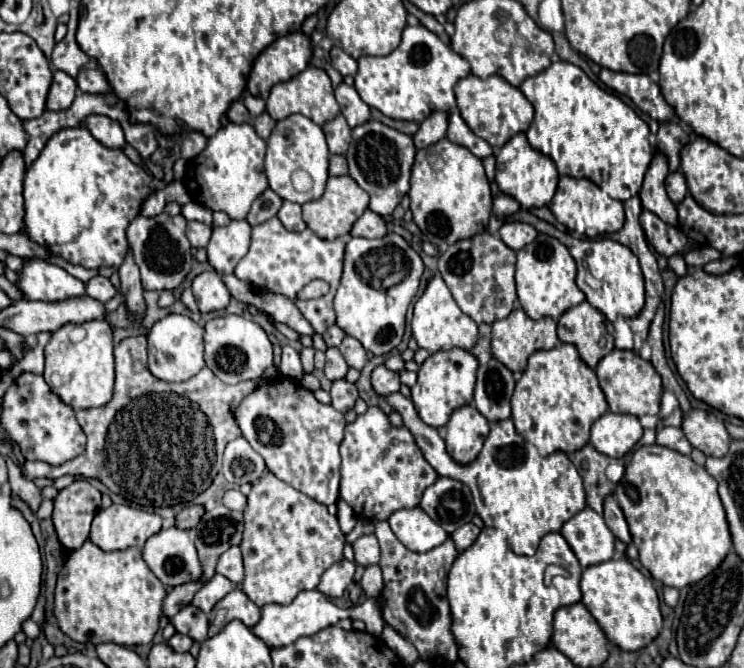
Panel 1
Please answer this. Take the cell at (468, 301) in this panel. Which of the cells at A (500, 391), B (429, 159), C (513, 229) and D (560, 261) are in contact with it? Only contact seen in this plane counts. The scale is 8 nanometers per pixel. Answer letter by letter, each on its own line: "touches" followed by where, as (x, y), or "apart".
A: apart
B: touches (460, 239)
C: touches (506, 244)
D: touches (514, 276)

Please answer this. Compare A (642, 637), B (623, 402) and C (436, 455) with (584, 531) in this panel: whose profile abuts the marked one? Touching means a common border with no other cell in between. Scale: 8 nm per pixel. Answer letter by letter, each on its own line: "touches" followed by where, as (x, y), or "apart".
A: touches (599, 562)
B: apart
C: touches (572, 516)

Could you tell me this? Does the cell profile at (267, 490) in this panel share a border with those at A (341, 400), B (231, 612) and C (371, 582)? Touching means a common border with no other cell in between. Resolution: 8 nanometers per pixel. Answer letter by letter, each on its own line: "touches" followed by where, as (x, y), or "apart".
A: apart
B: touches (250, 598)
C: apart

